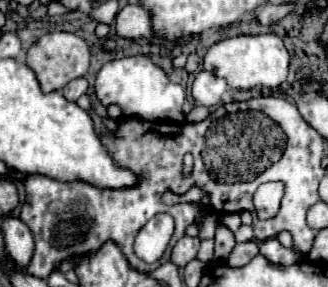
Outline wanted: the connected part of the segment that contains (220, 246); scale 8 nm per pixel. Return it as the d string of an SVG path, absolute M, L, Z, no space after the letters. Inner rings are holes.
M217 226L217 234L215 234L215 260L227 260L231 250L235 246L235 238L233 232L225 226Z

